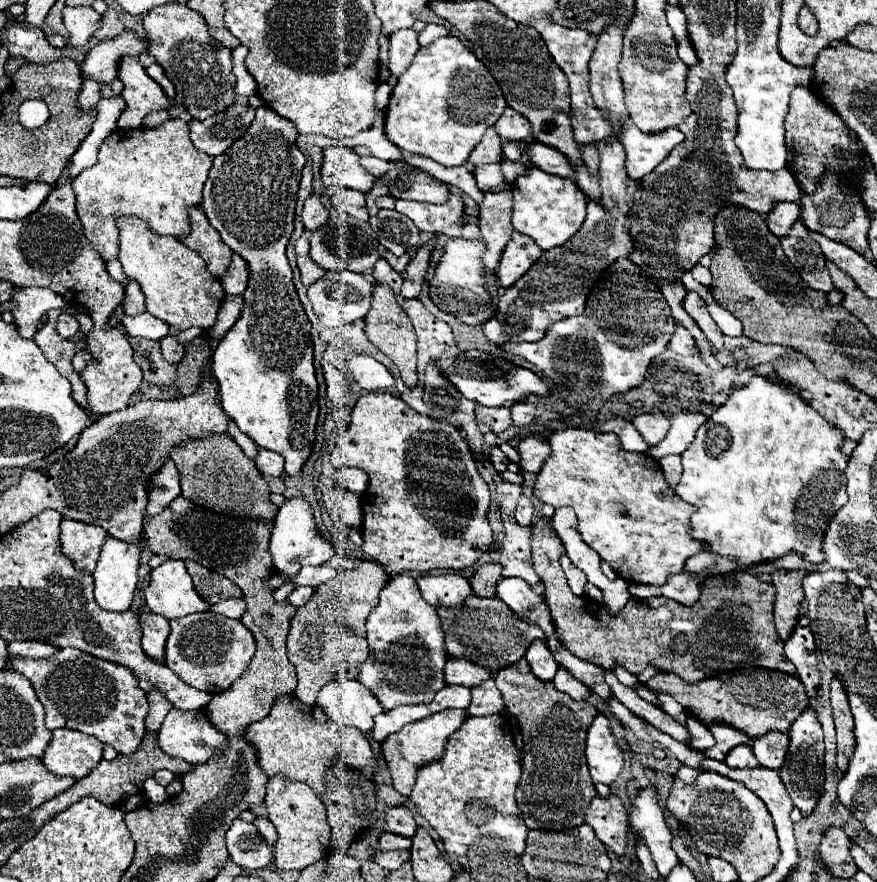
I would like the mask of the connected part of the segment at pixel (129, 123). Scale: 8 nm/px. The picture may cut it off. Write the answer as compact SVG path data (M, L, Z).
M123 56L119 60L117 78L123 82L121 98L125 98L125 110L117 120L119 128L137 128L151 110L171 106L171 100L165 96L161 86L147 76L137 58Z

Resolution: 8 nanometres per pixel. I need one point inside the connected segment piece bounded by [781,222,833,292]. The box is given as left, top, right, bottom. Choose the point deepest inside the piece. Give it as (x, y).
(804, 254)

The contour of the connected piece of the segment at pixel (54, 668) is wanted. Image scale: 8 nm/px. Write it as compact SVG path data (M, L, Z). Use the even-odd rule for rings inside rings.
M63 648L49 660L9 658L5 668L23 674L33 684L41 704L45 706L45 726L49 730L79 730L113 746L119 754L133 754L141 744L149 704L145 698L147 694L137 686L137 678L129 668L99 660L77 648Z

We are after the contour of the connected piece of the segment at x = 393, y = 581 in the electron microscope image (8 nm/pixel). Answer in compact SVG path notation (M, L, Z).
M391 576L381 590L379 606L367 620L369 658L359 664L357 680L373 690L383 710L393 710L401 704L431 702L433 696L445 688L443 668L447 662L443 630L433 606L429 606L411 576Z

